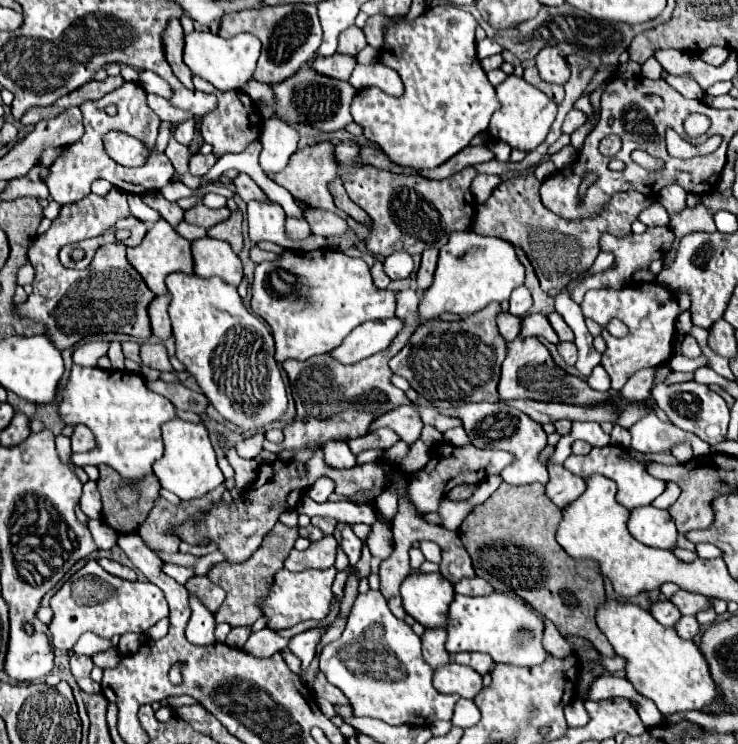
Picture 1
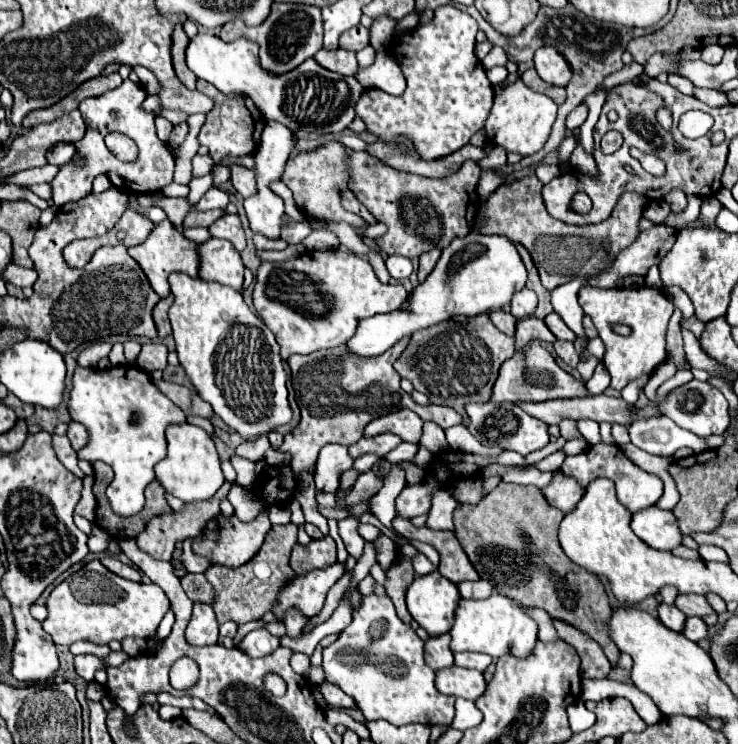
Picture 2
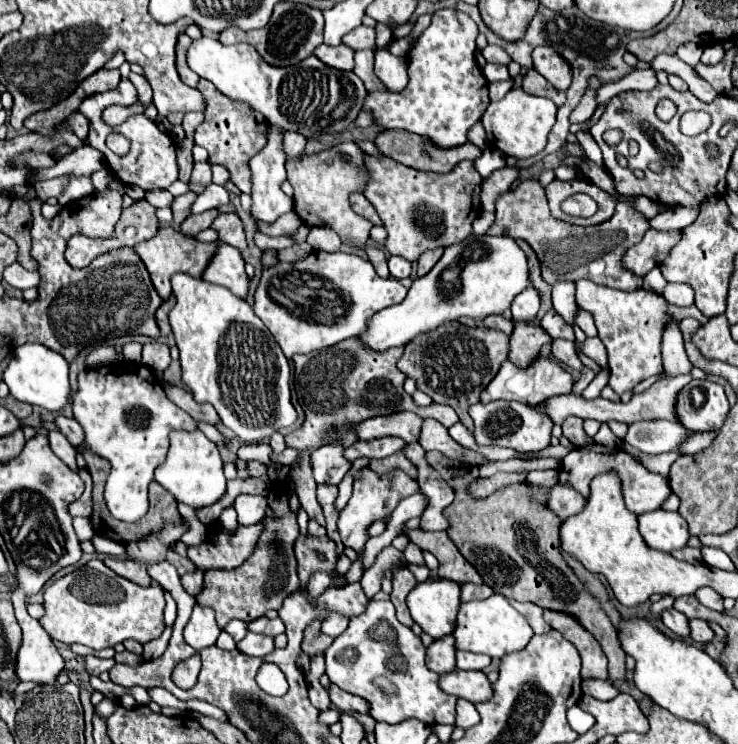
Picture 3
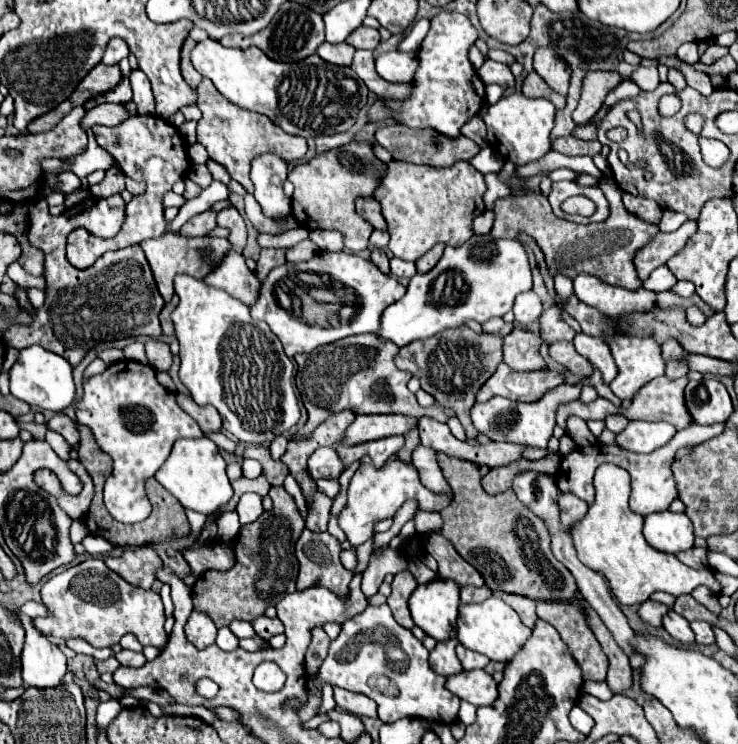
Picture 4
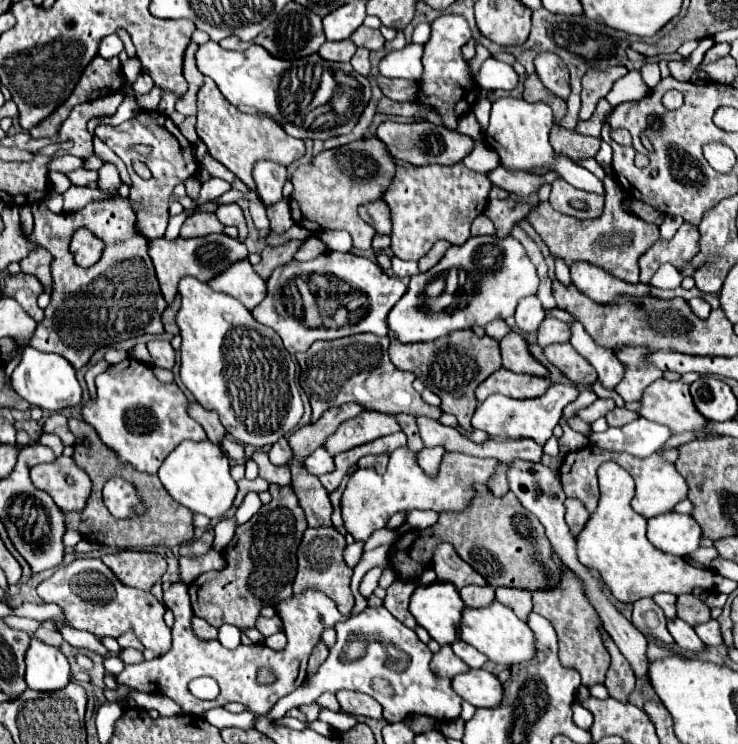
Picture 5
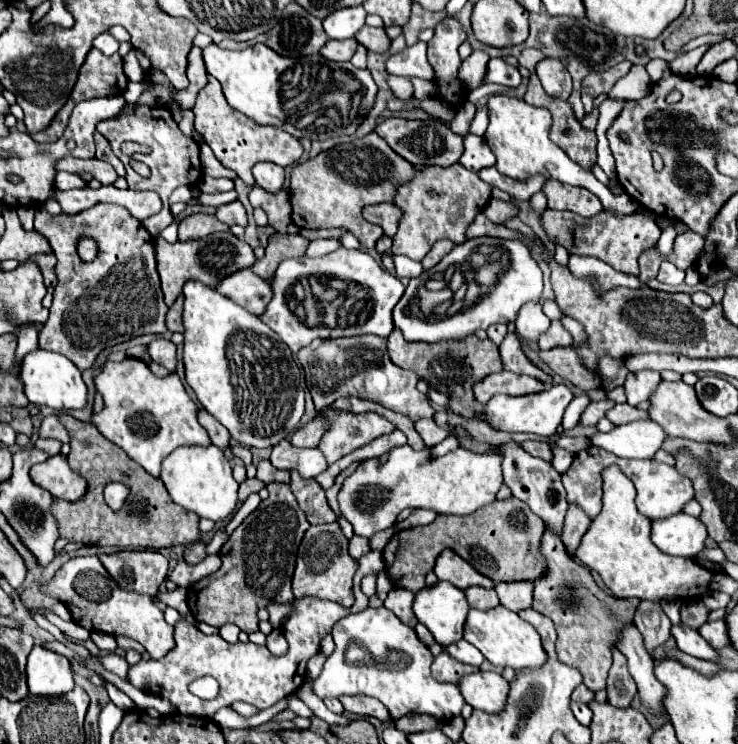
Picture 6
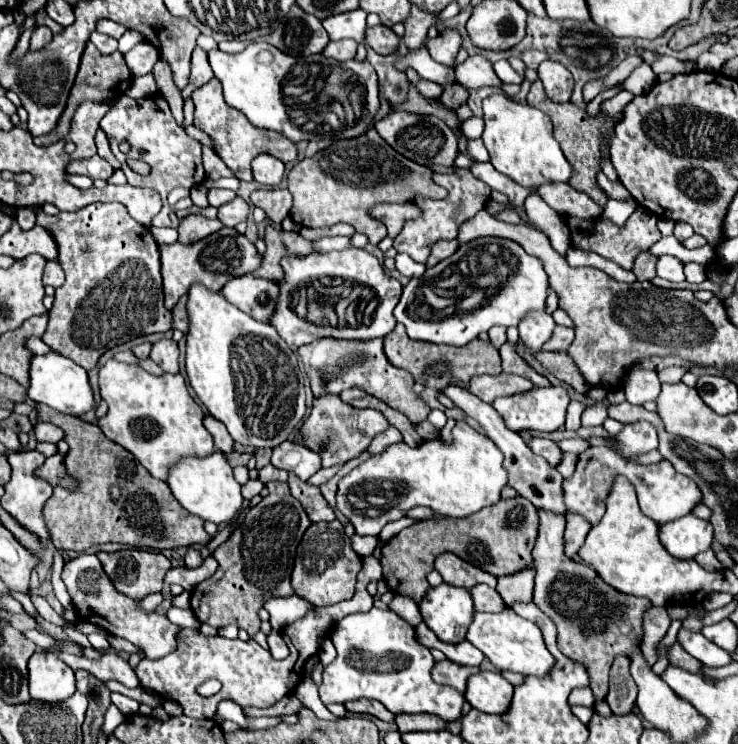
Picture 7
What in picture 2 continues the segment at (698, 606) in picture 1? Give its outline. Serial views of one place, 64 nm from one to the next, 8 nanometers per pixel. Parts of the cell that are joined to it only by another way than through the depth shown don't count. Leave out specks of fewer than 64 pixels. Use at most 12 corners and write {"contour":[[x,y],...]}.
{"contour":[[680,594],[676,608],[686,616],[708,616],[714,610],[700,594]]}

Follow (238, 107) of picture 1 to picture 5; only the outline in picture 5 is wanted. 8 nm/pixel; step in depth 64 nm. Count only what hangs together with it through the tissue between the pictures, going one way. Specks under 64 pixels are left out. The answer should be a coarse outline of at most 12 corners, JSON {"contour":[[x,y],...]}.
{"contour":[[212,78],[198,92],[196,132],[256,189],[258,160],[290,166],[304,142],[242,114]]}

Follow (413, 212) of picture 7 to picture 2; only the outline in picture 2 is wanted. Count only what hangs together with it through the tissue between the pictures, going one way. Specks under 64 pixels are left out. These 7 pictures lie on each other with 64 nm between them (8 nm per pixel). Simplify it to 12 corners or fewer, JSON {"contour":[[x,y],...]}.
{"contour":[[350,190],[342,192],[342,204],[368,224],[378,220]]}

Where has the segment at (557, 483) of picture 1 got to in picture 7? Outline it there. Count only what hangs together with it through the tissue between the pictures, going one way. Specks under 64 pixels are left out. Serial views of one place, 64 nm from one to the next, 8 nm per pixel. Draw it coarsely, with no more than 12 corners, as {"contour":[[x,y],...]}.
{"contour":[[566,514],[564,552],[574,558],[582,548],[590,524]]}

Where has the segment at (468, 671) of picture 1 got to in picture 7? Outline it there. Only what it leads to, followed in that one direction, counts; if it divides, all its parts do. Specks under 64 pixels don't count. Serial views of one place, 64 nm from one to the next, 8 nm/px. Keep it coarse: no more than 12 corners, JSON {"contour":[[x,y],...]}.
{"contour":[[498,672],[468,680],[464,698],[488,714],[510,708],[514,686]]}

